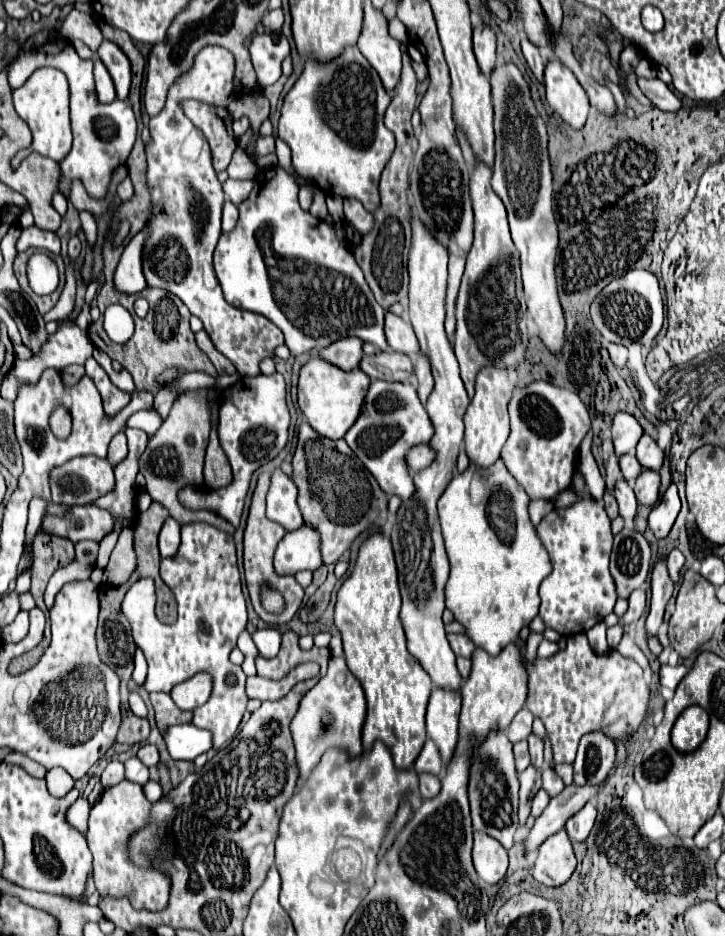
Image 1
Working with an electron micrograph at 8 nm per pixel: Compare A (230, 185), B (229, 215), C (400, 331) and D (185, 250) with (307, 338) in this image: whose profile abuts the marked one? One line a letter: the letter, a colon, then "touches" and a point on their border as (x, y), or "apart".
A: touches (248, 194)
B: touches (236, 221)
C: touches (384, 331)
D: touches (234, 305)

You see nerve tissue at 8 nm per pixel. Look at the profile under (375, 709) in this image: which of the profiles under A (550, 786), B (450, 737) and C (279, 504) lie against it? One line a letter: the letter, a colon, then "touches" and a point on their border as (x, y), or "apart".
A: apart
B: touches (425, 713)
C: apart

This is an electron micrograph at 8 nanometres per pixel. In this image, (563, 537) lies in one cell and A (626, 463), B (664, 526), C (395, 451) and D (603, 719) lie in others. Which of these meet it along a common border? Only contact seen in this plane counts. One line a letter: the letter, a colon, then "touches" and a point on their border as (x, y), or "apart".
A: apart
B: apart
C: apart
D: touches (576, 633)

